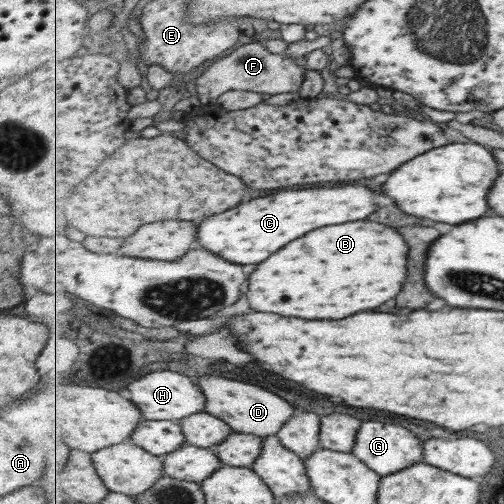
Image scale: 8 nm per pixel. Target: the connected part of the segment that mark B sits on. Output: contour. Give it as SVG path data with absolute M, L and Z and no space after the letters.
M357 220L353 224L333 224L329 228L317 228L301 240L275 252L269 260L261 262L249 276L249 304L257 312L273 312L281 316L297 316L307 320L341 320L357 312L375 310L387 300L395 298L407 278L407 252L409 246L403 236L385 224Z

